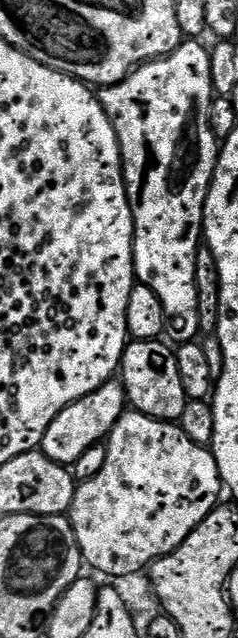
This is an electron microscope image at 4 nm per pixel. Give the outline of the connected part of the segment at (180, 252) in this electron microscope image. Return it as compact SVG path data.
M196 39L185 40L172 53L157 61L147 61L117 85L103 86L98 93L100 106L116 126L116 138L120 144L124 183L128 186L128 202L134 219L132 258L136 279L162 299L166 315L180 328L171 330L171 340L176 343L195 342L200 333L196 256L202 248L204 208L218 156L218 140L212 130L212 54L200 44Z

